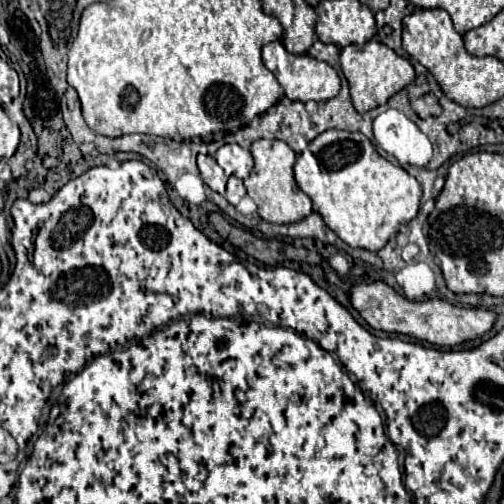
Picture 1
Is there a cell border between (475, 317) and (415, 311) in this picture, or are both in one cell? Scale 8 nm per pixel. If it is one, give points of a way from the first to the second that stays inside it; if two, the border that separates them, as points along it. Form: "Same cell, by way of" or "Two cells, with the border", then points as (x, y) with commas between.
Same cell, by way of (445, 311)

